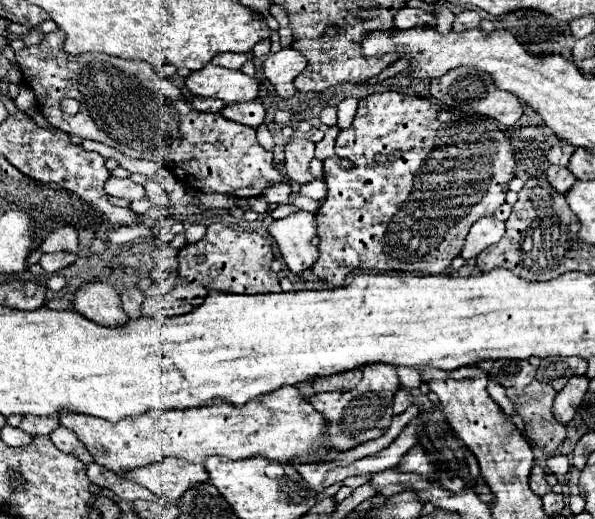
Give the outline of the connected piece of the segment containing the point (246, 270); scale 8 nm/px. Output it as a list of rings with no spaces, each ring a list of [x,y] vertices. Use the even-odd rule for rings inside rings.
[[[214,223],[208,227],[208,233],[202,241],[186,245],[178,253],[180,269],[178,269],[178,283],[166,295],[146,297],[142,303],[142,315],[154,319],[166,319],[174,315],[184,315],[196,309],[210,291],[224,291],[224,293],[244,293],[244,295],[258,295],[258,293],[280,293],[278,275],[270,269],[274,261],[272,241],[260,233],[236,231],[222,223]]]

